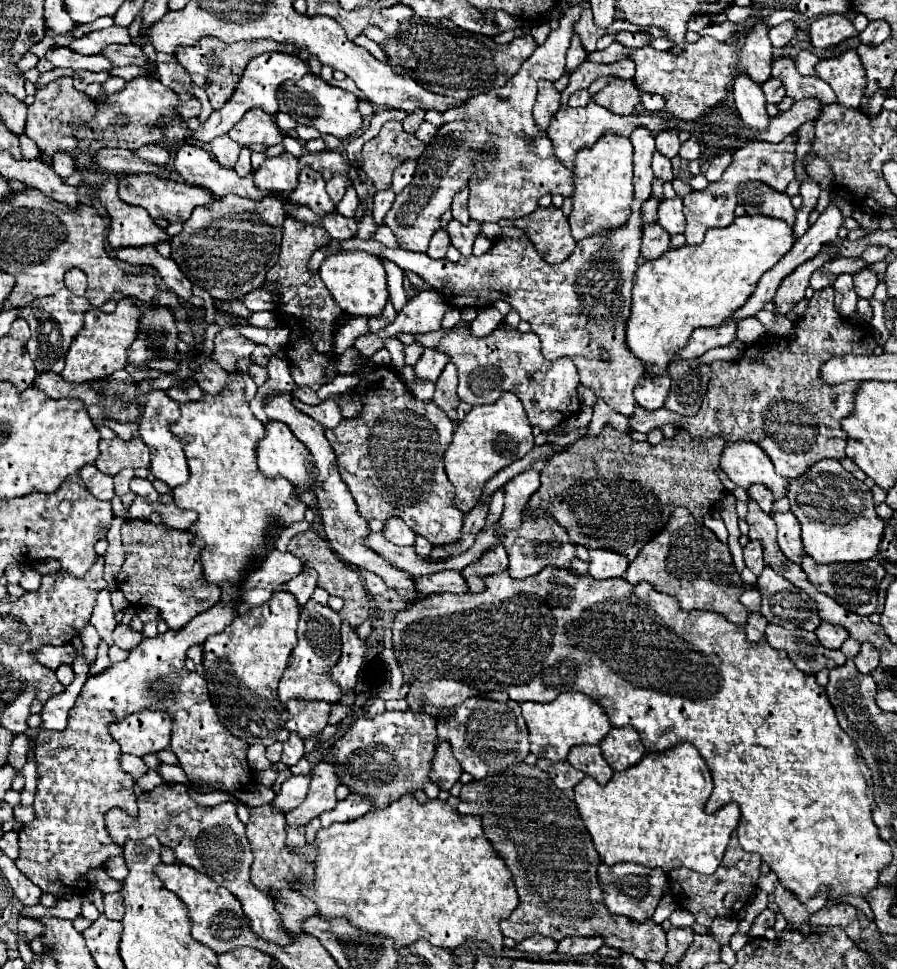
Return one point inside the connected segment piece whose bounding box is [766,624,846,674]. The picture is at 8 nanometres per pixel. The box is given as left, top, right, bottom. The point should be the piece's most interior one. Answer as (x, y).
(805, 651)

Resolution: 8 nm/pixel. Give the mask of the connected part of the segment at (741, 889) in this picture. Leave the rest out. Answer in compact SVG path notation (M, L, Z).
M734 832L728 848L726 848L726 854L722 858L722 864L718 866L718 870L714 874L704 876L704 874L698 874L694 870L688 870L688 868L674 868L668 872L670 892L672 892L678 906L692 912L696 916L696 922L708 928L716 916L734 918L742 908L746 908L750 896L756 890L760 864L762 864L760 856L756 852L746 852L738 844L736 832Z

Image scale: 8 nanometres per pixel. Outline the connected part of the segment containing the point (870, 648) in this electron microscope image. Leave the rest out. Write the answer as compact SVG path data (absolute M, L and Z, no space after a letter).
M862 642L862 646L860 646L860 652L858 652L858 656L854 658L854 664L856 664L856 668L860 670L860 672L866 672L866 674L870 674L876 666L878 666L878 662L880 662L880 654L878 654L878 648L872 644L872 642Z

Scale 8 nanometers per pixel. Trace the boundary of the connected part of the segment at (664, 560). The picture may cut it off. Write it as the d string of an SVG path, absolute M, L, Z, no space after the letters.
M676 508L672 520L666 524L662 534L658 534L642 552L638 552L636 562L630 562L626 570L626 580L638 584L642 580L650 582L654 590L674 596L682 610L710 610L722 614L732 624L744 628L748 624L748 608L740 602L746 586L736 572L728 544L722 544L712 530L700 524L686 508Z

